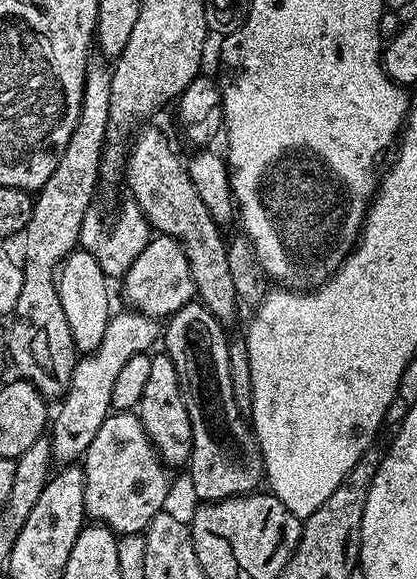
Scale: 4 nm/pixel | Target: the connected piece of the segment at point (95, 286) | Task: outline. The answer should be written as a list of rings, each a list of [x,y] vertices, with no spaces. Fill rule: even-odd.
[[[76,248],[62,263],[57,275],[55,287],[61,296],[61,308],[65,312],[65,320],[69,323],[69,332],[73,336],[73,344],[80,355],[90,354],[105,340],[105,328],[113,313],[111,294],[107,291],[109,279],[101,272],[101,264],[88,250]]]

